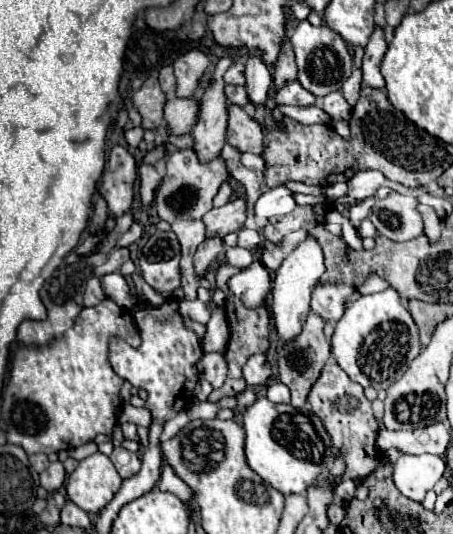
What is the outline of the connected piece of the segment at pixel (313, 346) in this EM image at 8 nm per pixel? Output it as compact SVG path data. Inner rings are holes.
M310 312L308 314L308 322L304 324L304 330L302 334L294 340L294 342L284 342L284 344L278 344L278 368L280 368L280 382L284 382L290 392L292 392L292 404L294 406L304 406L306 404L306 396L308 396L308 390L310 386L316 382L316 378L320 376L320 370L322 366L326 364L328 356L330 356L330 342L326 340L324 332L324 320Z

